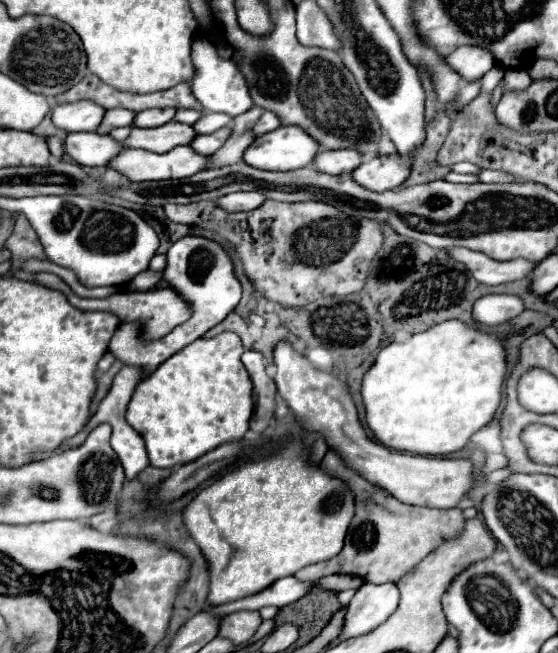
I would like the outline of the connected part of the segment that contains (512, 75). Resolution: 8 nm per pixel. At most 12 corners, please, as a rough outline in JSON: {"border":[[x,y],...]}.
{"border":[[506,70],[504,80],[510,90],[524,90],[530,84],[528,72]]}

